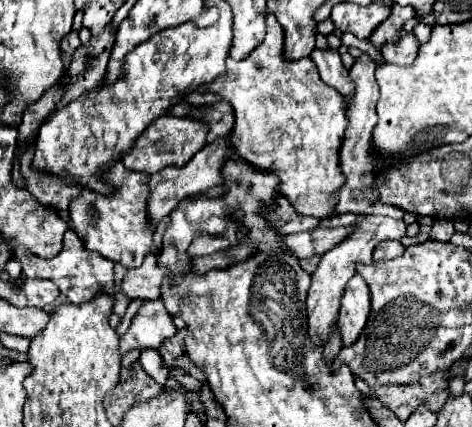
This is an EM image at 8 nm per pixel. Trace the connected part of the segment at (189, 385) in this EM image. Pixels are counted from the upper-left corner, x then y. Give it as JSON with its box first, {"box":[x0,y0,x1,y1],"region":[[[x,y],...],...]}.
{"box":[171,369,203,393],"region":[[[173,369],[171,371],[171,377],[185,389],[185,391],[191,391],[191,393],[199,393],[201,389],[203,389],[203,383],[201,381],[197,381],[197,379],[193,379],[191,375],[187,375],[187,373],[183,373],[181,369]]]}

